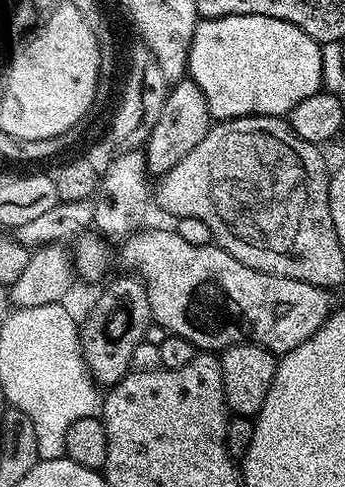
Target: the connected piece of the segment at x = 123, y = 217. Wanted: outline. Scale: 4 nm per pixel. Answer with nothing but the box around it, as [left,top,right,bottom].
[93,148,150,243]

